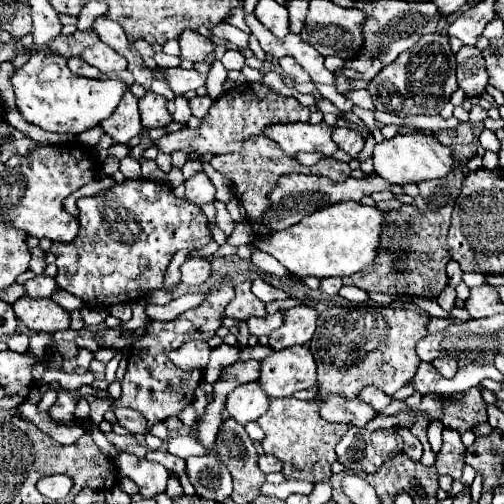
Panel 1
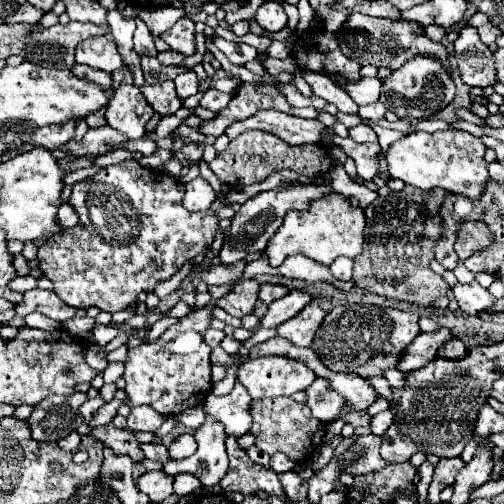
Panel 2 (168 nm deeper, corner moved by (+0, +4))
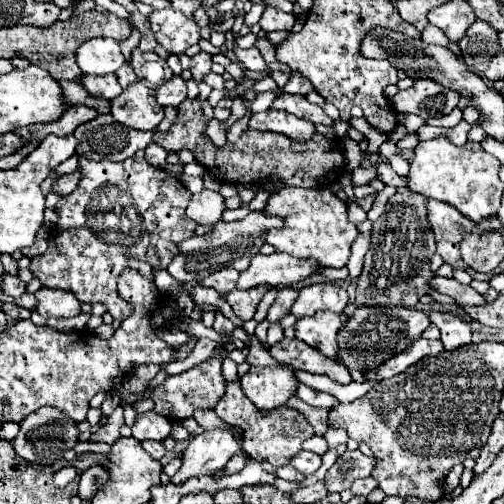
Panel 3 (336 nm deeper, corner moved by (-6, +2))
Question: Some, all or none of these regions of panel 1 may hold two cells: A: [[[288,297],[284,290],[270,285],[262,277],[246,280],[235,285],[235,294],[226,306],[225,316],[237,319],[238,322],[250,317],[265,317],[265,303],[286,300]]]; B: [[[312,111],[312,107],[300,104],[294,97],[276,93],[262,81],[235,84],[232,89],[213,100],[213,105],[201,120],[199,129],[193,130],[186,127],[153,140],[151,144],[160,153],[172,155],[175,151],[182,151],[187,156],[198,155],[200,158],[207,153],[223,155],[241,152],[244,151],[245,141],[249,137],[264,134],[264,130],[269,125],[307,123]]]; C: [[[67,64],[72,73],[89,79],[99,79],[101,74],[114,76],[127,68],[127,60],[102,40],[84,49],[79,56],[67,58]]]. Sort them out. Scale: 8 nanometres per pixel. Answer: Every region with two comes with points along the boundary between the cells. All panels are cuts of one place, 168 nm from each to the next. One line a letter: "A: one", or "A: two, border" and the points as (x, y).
A: two, border (251, 280), (250, 289), (264, 303)
B: one
C: two, border (78, 56), (95, 66), (101, 73)

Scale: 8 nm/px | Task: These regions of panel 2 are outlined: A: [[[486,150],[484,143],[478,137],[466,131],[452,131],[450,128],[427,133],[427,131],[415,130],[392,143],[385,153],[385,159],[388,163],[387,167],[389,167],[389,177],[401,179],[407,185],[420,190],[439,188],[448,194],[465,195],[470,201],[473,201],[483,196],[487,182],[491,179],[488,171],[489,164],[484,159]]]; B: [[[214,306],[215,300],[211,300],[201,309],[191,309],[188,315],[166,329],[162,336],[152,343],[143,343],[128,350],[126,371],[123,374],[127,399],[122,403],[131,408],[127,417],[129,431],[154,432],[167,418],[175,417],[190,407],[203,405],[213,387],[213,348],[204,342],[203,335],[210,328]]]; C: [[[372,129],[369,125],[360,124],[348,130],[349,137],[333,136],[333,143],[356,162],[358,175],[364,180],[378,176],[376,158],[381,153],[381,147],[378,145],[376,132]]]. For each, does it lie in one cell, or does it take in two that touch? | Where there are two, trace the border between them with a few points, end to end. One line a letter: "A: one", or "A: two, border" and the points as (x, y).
A: one
B: two, border (131, 408), (135, 405), (148, 404), (161, 415), (167, 417)
C: two, border (349, 137), (357, 142), (376, 142)

